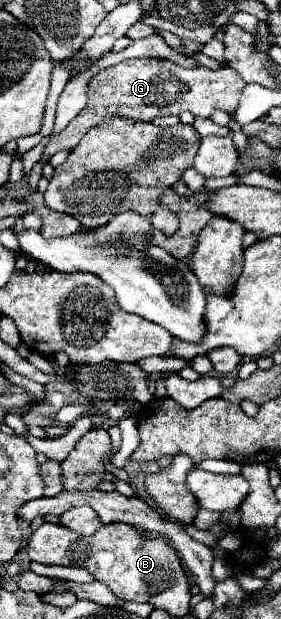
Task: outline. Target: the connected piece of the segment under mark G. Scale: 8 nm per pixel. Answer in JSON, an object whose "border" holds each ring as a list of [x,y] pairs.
{"border":[[[128,58],[112,68],[98,72],[88,84],[88,104],[86,108],[58,134],[46,148],[42,158],[48,160],[58,150],[72,150],[88,128],[98,126],[106,116],[126,116],[142,122],[150,122],[156,116],[178,116],[182,112],[192,112],[194,116],[212,116],[216,110],[232,114],[238,108],[244,90],[242,78],[232,68],[210,70],[206,66],[184,68],[164,58]]]}

